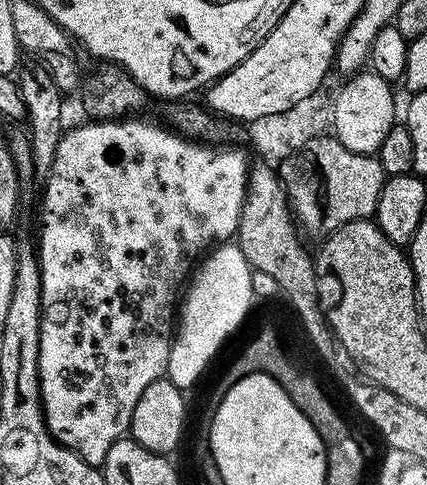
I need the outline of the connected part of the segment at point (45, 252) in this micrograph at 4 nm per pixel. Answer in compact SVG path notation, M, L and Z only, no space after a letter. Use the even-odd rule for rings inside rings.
M143 118L101 120L90 122L91 124L79 124L76 128L68 127L57 142L57 154L53 158L51 172L42 185L43 225L39 228L39 236L37 235L37 251L43 279L43 314L39 331L39 399L43 401L43 418L47 421L47 431L52 438L64 448L76 452L86 464L96 466L103 465L105 454L109 454L109 446L113 446L113 442L128 435L133 412L145 388L154 380L165 376L171 357L173 317L176 315L181 293L188 283L189 273L196 261L212 245L230 241L238 233L239 219L243 216L243 199L247 197L249 159L247 160L241 149L189 140L176 134L170 127L158 128L151 120L139 119Z

